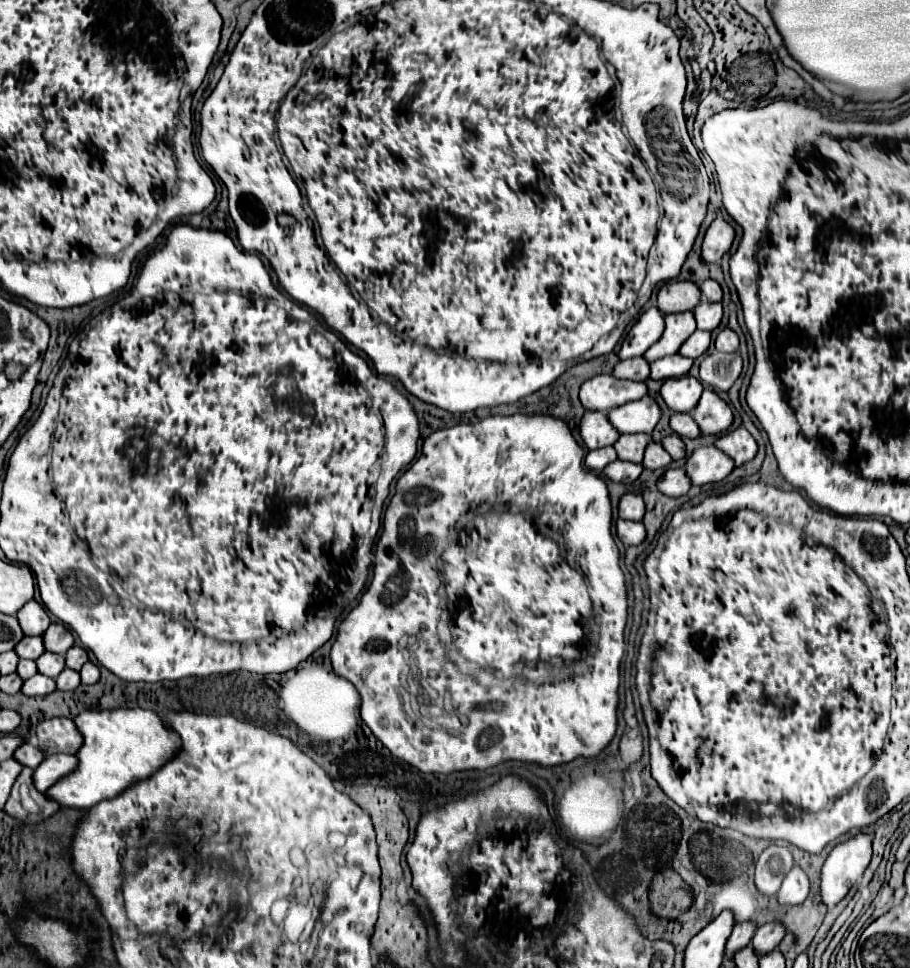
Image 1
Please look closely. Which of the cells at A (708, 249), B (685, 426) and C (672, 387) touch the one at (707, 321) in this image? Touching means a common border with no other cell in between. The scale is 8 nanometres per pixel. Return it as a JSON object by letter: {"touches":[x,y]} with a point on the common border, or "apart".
{"A":"apart","B":"apart","C":"apart"}

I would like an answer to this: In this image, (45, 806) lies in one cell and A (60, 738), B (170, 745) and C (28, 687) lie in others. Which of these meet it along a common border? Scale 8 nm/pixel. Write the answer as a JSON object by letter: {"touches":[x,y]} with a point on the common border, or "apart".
{"A":"apart","B":{"touches":[52,799]},"C":"apart"}

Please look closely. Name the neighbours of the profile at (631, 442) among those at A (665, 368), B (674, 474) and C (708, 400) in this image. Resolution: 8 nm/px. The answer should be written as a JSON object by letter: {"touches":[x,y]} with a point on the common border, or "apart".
{"A":"apart","B":"apart","C":"apart"}

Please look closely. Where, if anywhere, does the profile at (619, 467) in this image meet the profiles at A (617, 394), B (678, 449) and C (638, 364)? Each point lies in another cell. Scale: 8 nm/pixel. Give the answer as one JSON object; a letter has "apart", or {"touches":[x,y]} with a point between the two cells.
{"A":"apart","B":"apart","C":"apart"}

